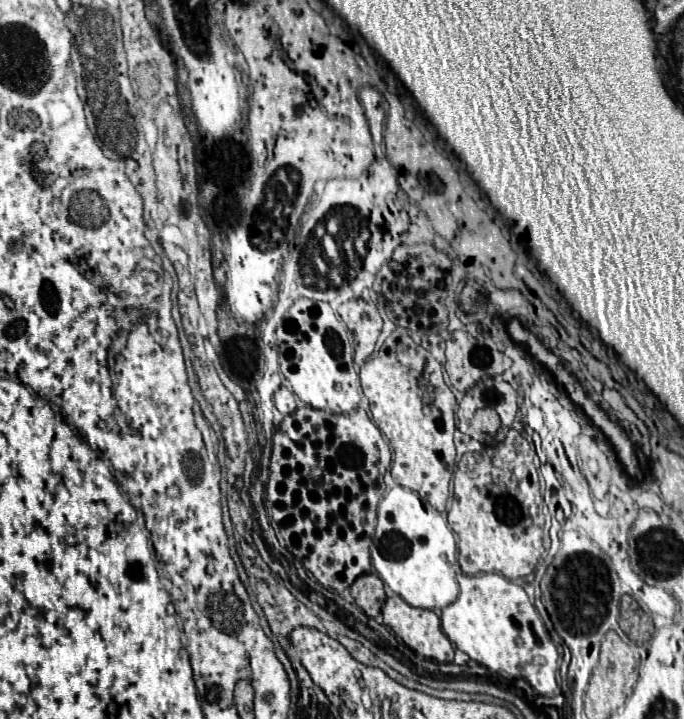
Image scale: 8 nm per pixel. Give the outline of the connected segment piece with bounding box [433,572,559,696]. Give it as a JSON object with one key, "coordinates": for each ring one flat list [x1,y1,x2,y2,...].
{"coordinates":[[459,574,459,596,443,610,433,610,443,626,443,632,455,648,493,672,507,672,515,678,525,678,537,694,559,694,557,684,557,644,551,640,537,608,525,590,503,574]]}

